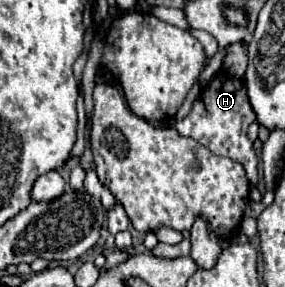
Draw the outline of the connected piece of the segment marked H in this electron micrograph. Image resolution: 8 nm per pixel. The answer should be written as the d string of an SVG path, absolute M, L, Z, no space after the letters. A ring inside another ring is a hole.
M218 73L214 77L214 81L210 81L210 85L194 101L190 115L184 117L182 121L174 121L174 127L182 135L192 137L198 143L202 143L204 147L208 147L214 155L230 157L230 159L242 163L242 167L246 169L248 181L254 185L254 183L258 183L258 157L254 153L252 141L246 135L248 125L254 121L256 121L256 115L248 103L244 81L242 79L230 79L224 73Z

